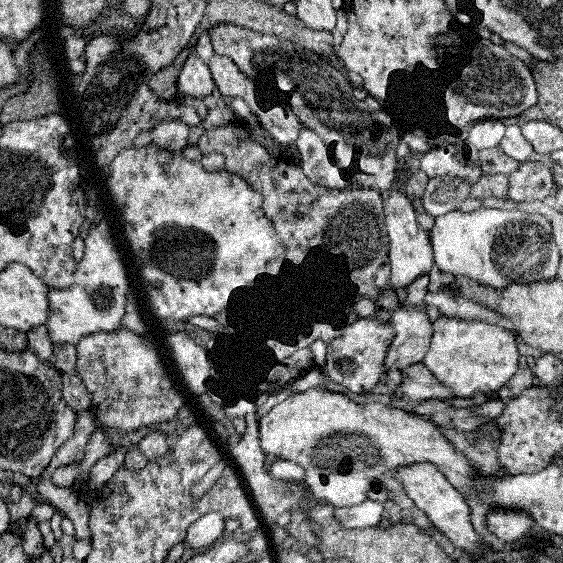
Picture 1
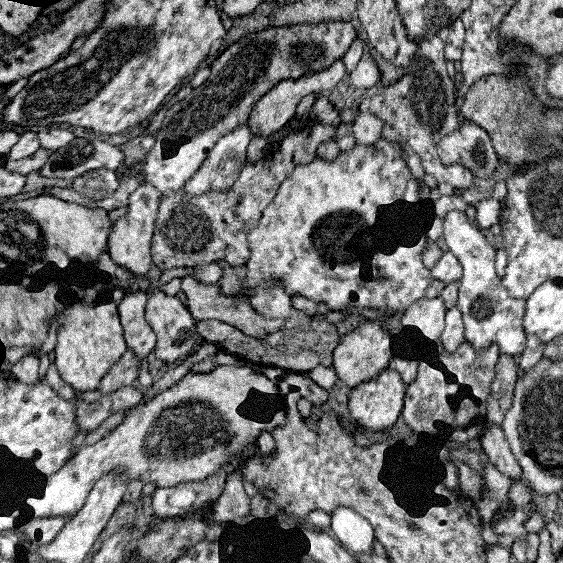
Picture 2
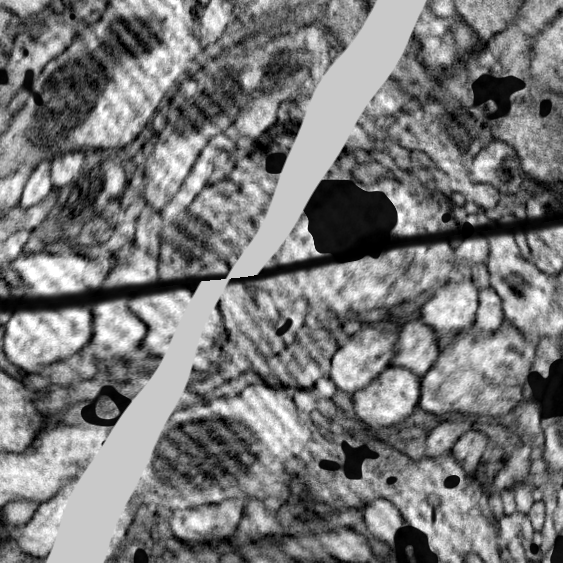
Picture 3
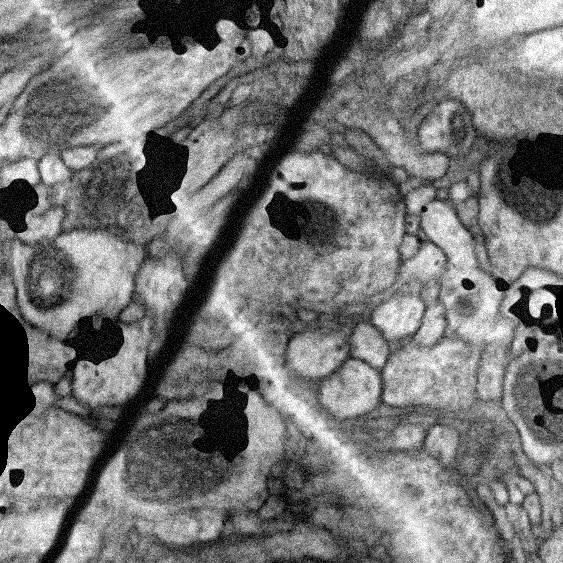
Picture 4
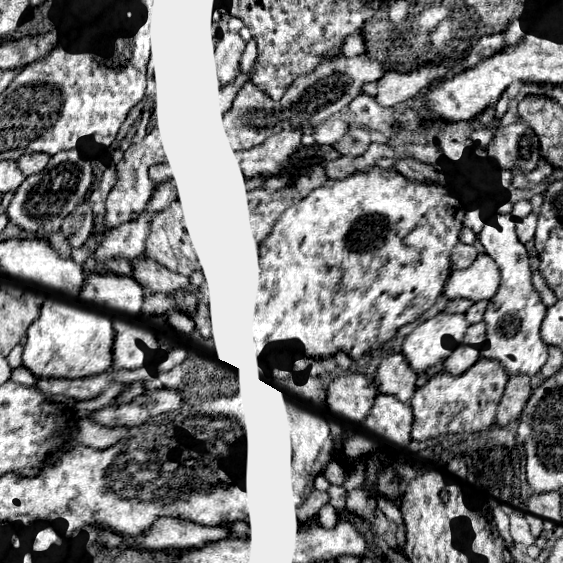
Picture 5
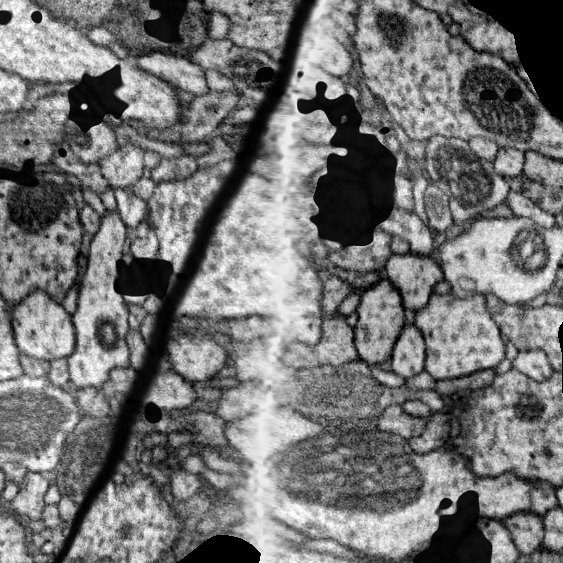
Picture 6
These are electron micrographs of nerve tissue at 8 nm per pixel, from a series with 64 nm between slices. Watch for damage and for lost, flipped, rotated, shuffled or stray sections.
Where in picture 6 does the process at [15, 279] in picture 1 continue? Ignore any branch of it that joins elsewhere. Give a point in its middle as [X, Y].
[42, 330]

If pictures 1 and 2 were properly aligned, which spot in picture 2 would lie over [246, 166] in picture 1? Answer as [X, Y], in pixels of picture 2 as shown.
[295, 158]

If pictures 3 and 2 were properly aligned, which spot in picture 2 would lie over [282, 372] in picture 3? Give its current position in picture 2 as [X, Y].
[264, 355]

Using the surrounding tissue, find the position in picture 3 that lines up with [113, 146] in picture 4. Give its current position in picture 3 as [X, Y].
[92, 155]

